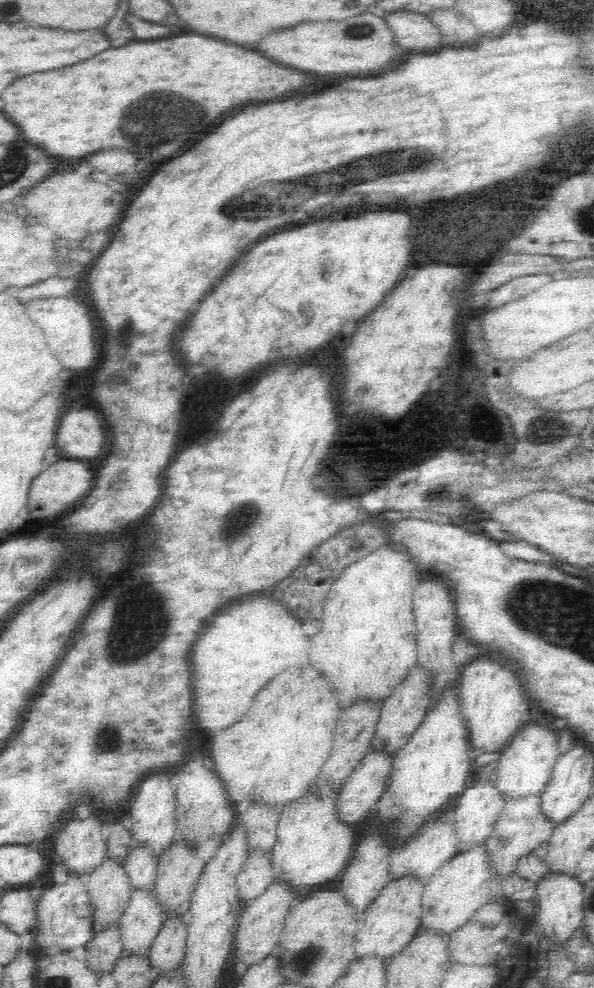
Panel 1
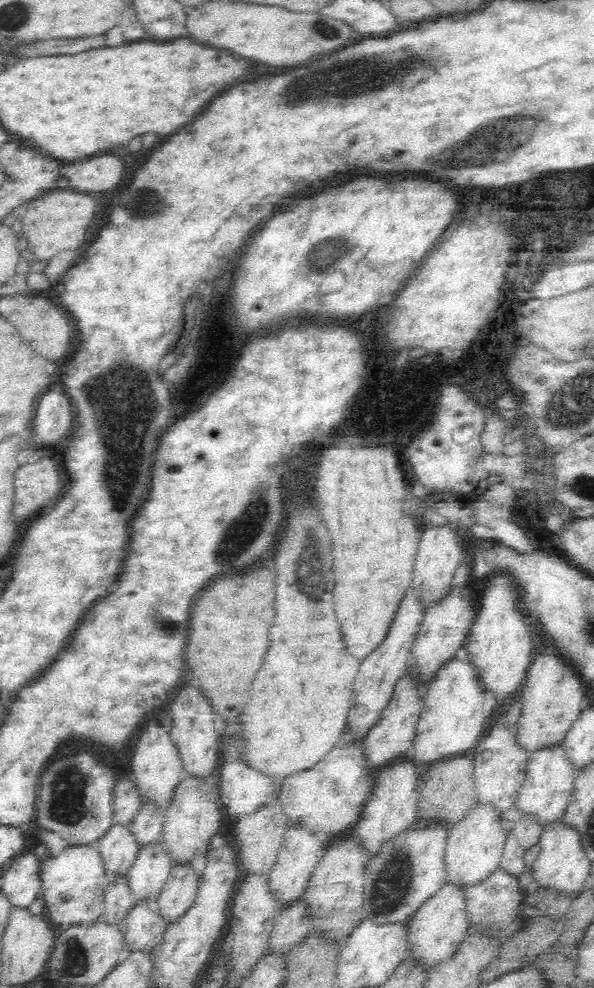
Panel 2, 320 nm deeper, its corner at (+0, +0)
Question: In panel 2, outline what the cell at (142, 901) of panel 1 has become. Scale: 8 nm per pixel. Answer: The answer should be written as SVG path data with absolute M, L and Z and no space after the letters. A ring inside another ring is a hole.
M162 844L139 850L126 876L134 906L140 903L155 907L154 903L158 900L172 867L172 861Z

